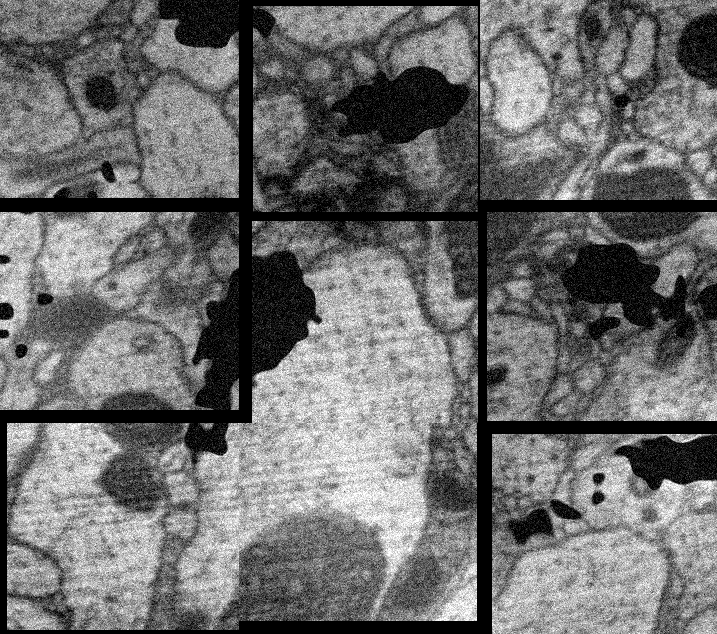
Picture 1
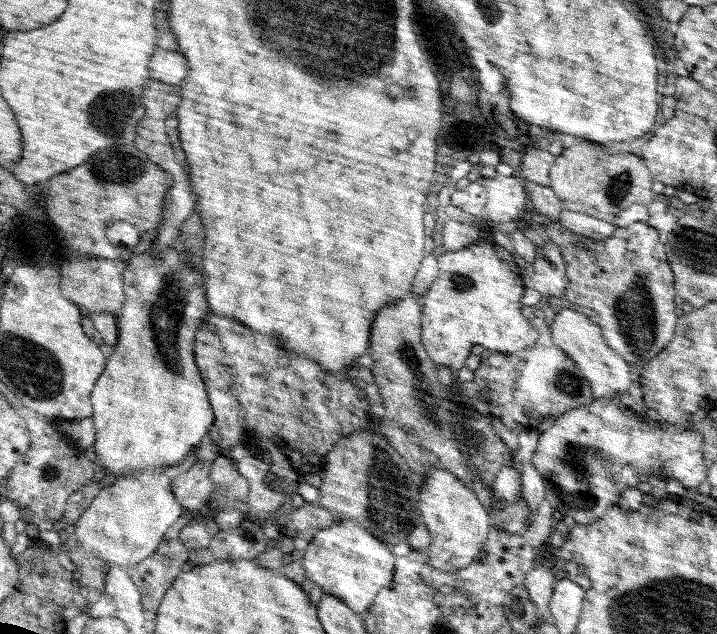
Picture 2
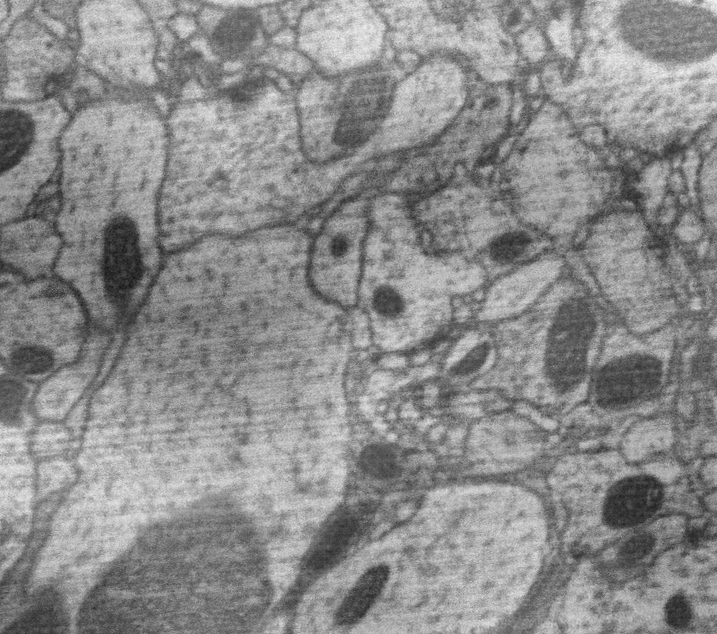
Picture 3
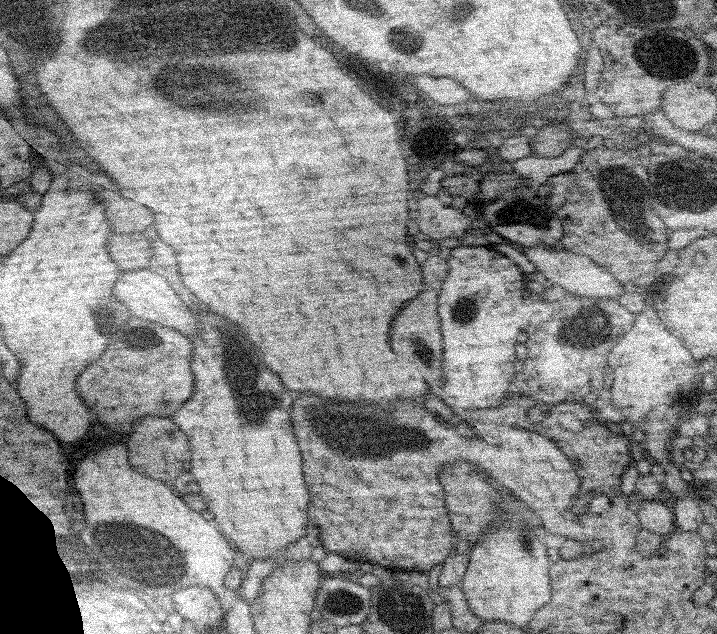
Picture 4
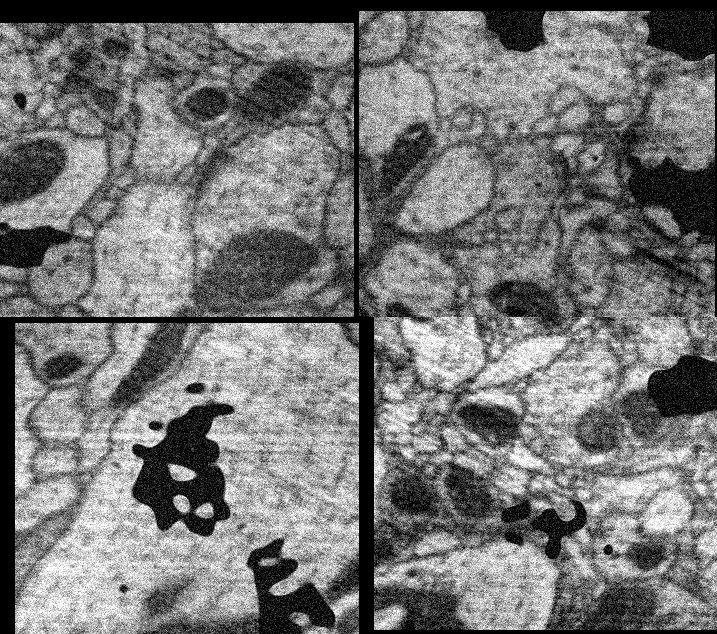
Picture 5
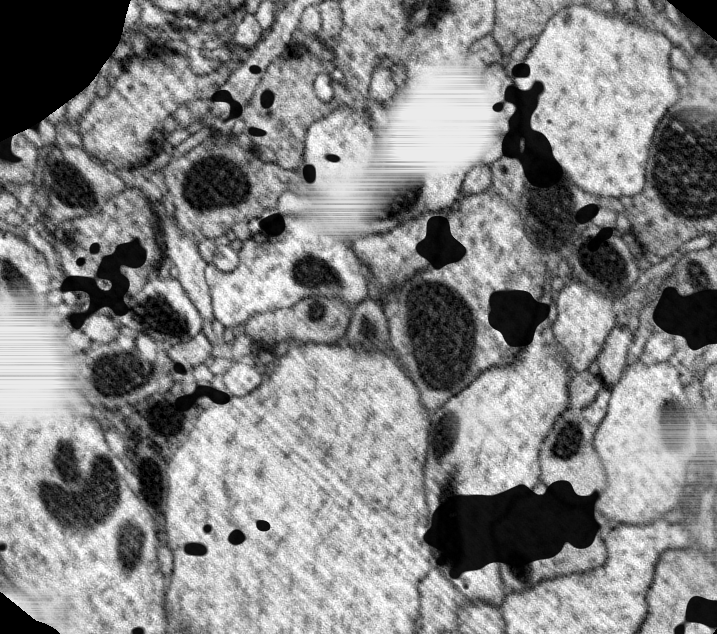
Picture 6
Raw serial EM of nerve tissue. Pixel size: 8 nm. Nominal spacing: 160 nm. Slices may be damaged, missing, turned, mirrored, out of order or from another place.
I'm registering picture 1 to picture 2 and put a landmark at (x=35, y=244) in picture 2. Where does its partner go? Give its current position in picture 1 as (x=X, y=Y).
(x=56, y=327)

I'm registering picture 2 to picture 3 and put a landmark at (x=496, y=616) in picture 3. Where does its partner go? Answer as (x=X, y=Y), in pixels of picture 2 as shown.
(x=618, y=3)

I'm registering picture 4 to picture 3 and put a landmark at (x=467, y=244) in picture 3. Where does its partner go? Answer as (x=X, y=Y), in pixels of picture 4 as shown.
(x=559, y=343)

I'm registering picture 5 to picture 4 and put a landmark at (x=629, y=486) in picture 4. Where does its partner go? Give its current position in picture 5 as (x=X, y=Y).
(x=559, y=143)

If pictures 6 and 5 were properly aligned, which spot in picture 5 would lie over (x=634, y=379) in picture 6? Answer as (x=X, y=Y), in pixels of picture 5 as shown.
(x=78, y=172)

